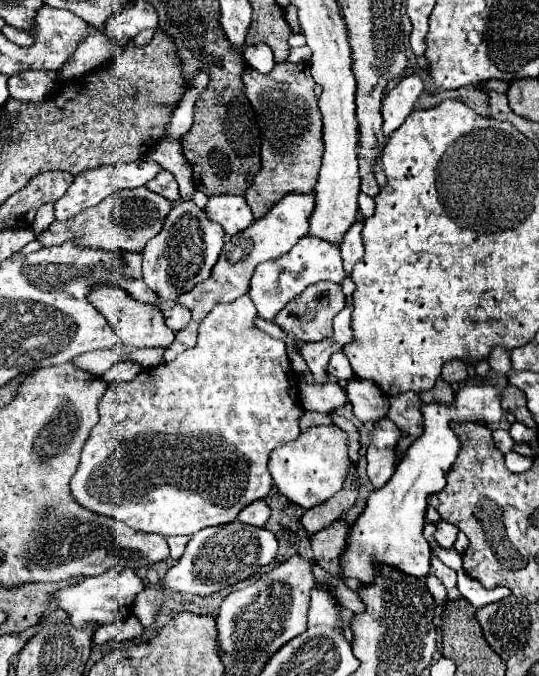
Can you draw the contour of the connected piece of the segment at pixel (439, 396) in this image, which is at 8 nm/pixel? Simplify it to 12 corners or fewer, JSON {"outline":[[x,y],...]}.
{"outline":[[442,378],[434,384],[434,390],[422,392],[424,402],[450,404],[454,390]]}

